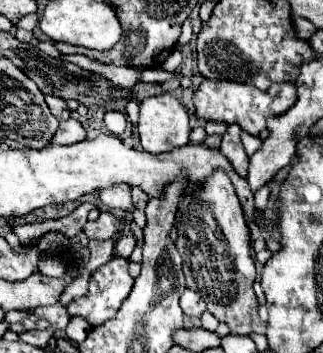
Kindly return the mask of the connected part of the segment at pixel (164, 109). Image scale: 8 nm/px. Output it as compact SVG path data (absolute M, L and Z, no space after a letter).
M166 92L142 100L138 130L142 148L150 154L162 154L186 146L192 128L182 102Z

